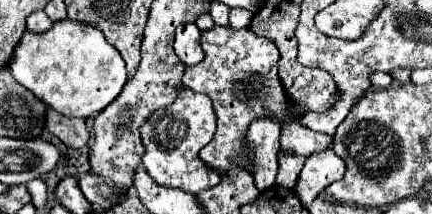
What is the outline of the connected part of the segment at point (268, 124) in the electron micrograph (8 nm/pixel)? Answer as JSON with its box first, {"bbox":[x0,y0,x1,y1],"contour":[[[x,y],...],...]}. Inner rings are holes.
{"bbox":[247,118,279,192],"contour":[[[275,118],[255,120],[247,132],[247,146],[253,148],[253,178],[263,192],[275,184],[275,164],[279,152],[279,122]]]}

